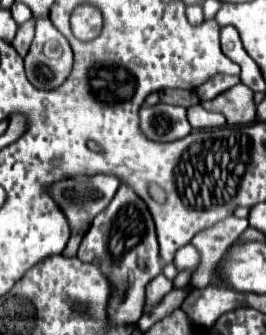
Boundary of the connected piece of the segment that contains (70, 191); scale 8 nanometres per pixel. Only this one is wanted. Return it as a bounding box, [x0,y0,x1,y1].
[47,174,119,256]

